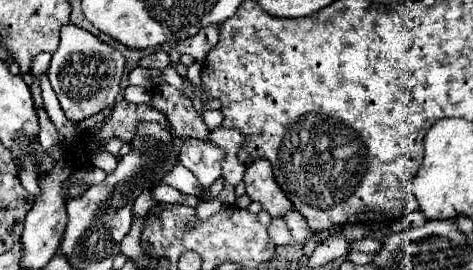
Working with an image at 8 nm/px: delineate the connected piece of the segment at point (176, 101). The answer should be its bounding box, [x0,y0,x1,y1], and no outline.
[149,84,209,138]

